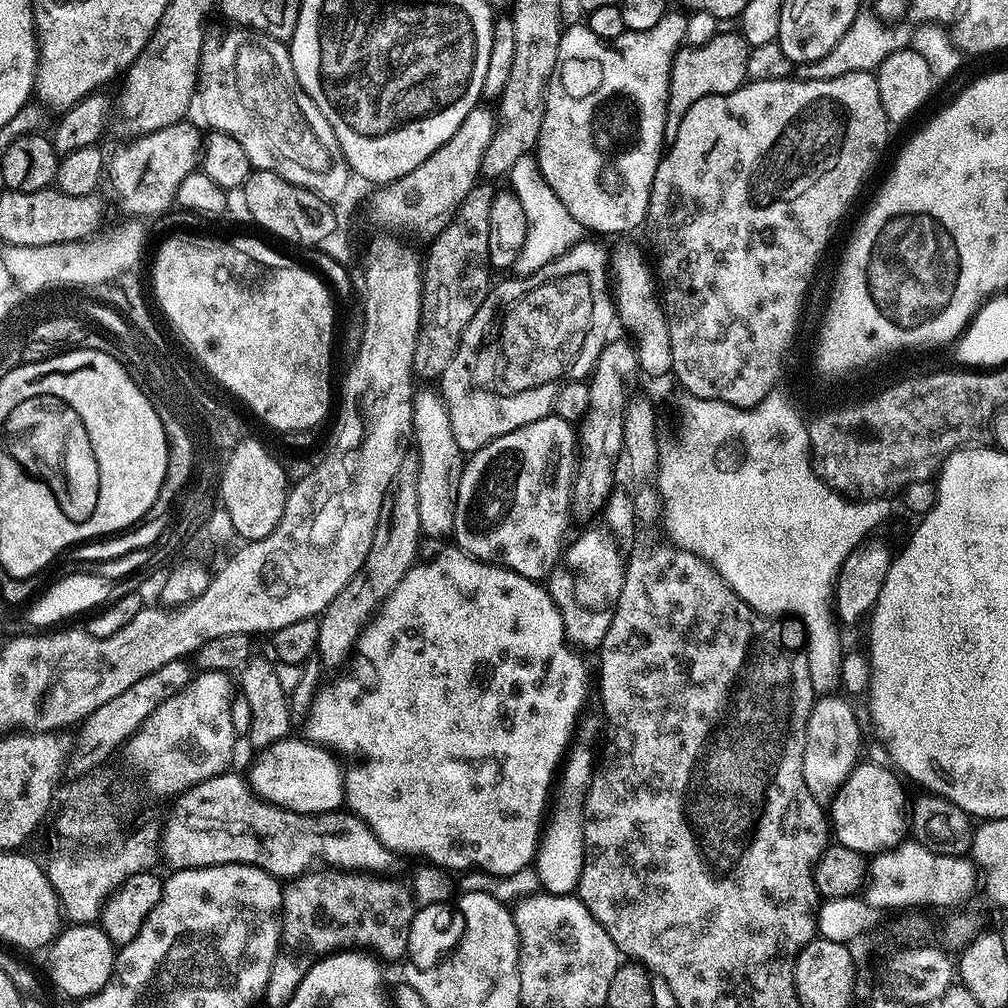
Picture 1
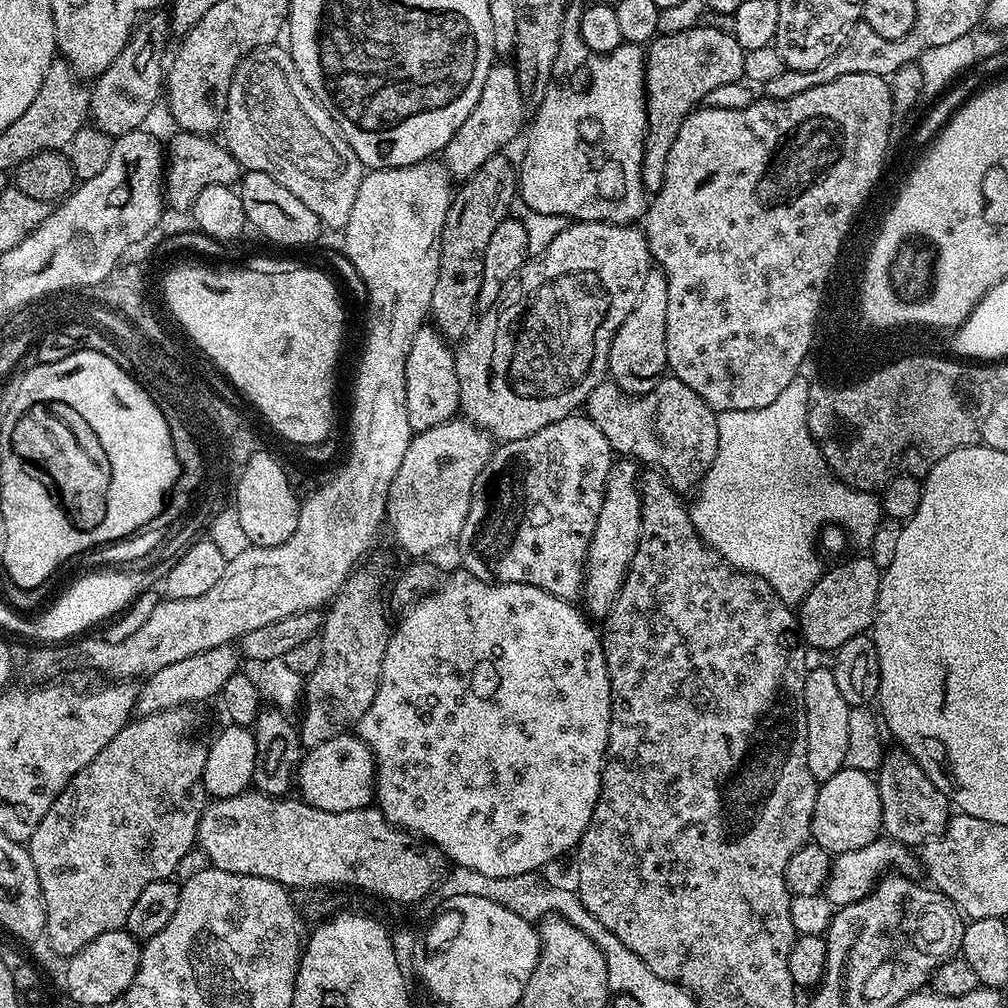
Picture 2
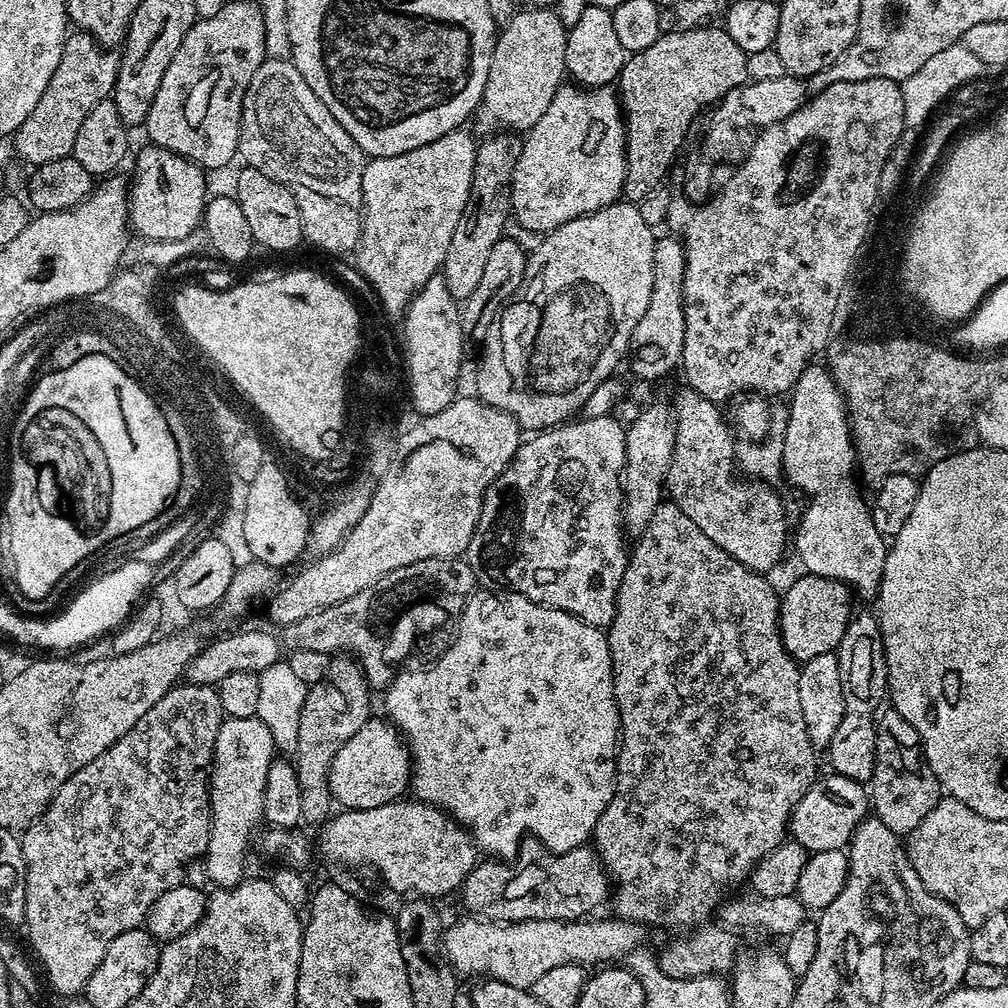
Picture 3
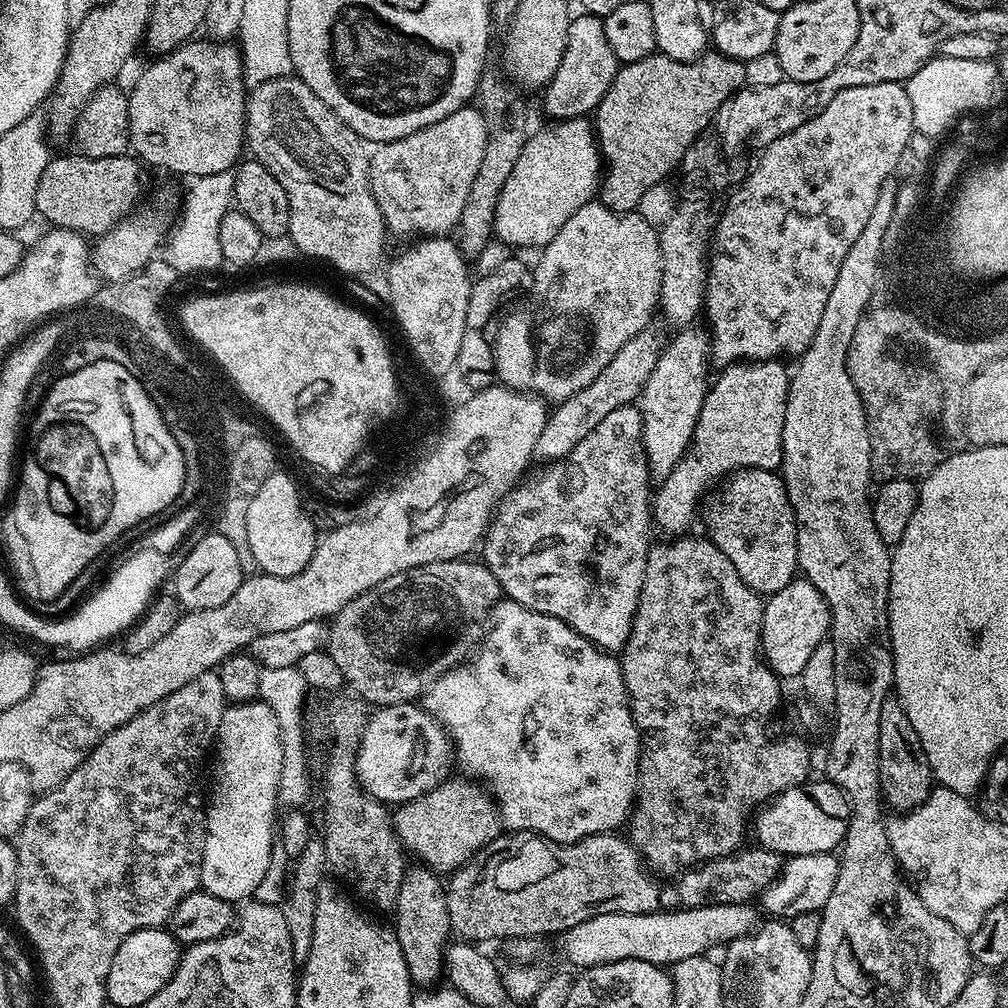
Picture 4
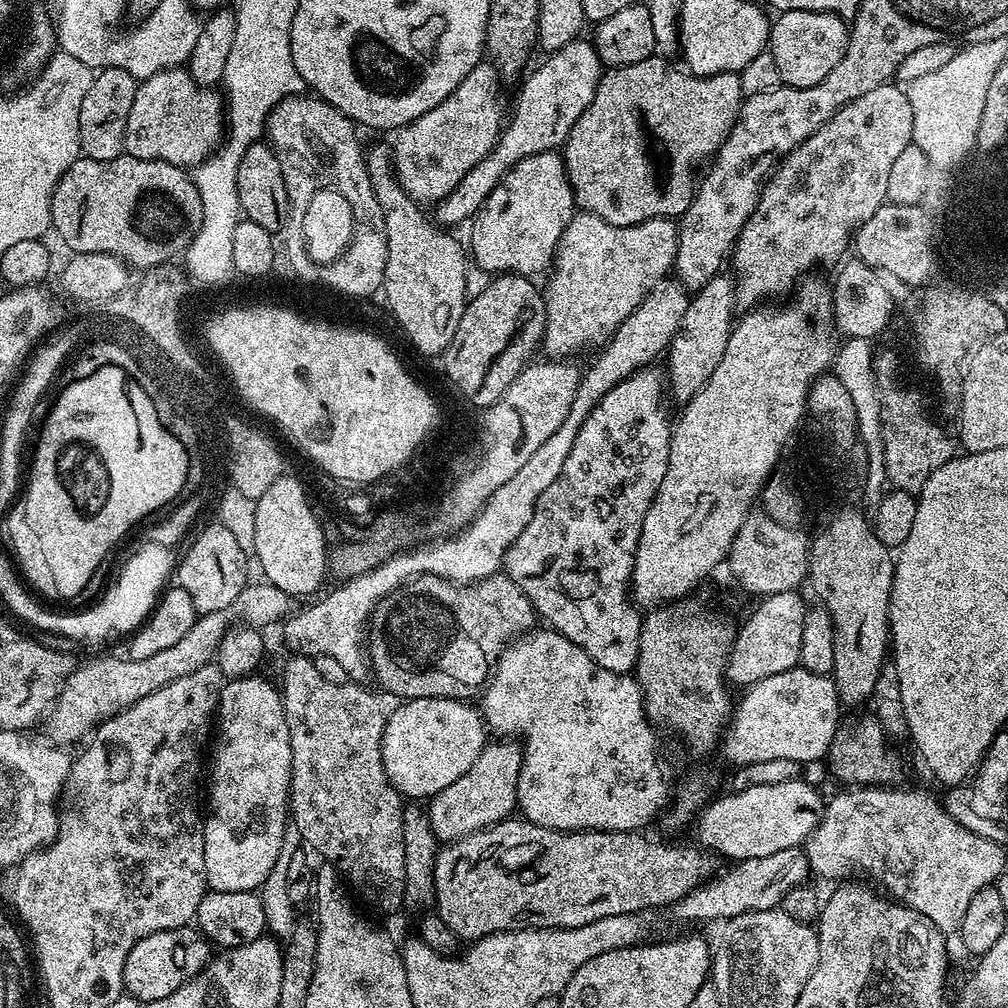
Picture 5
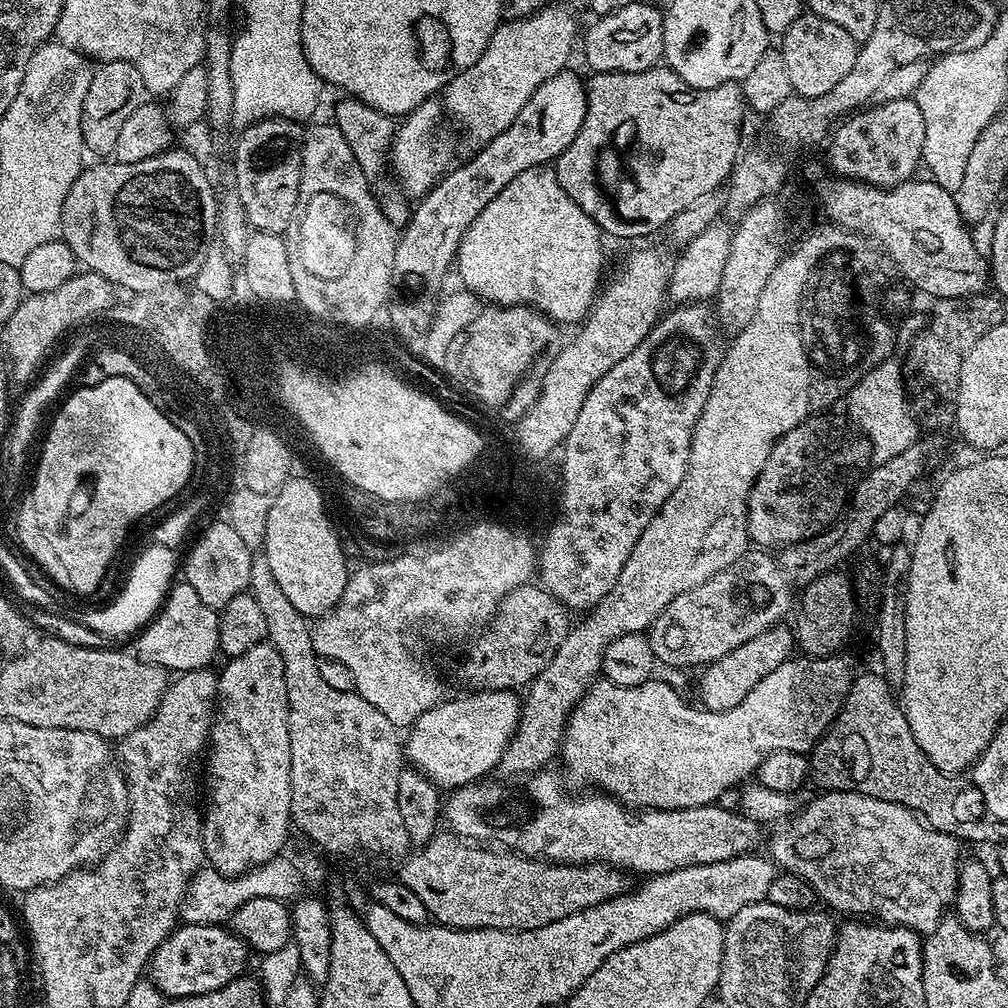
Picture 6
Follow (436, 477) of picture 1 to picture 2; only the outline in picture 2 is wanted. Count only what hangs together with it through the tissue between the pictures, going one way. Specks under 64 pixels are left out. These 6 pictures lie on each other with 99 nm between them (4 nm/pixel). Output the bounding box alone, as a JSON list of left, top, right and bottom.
[406,327,460,433]

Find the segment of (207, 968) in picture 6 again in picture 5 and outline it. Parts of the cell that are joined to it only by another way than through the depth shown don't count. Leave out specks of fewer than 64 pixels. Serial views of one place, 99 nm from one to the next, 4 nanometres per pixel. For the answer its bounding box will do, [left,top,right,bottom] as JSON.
[124,926,214,1006]

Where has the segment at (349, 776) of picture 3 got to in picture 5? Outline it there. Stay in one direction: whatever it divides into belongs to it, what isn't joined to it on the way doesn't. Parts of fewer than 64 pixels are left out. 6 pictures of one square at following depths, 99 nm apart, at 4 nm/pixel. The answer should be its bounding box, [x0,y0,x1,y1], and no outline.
[382,698,486,802]

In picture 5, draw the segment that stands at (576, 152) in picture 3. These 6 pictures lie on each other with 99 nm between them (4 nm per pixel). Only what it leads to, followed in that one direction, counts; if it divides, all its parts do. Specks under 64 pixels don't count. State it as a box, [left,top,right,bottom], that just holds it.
[471,151,573,277]

